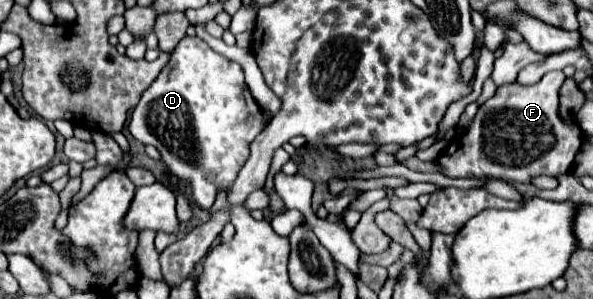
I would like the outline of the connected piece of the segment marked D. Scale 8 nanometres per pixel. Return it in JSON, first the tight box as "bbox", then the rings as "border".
{"bbox":[129,35,263,209],"border":[[[185,35],[171,51],[159,77],[143,93],[129,121],[131,135],[155,145],[163,163],[183,181],[191,181],[193,199],[209,209],[217,185],[229,189],[249,157],[249,143],[263,131],[263,113],[243,79],[243,69],[215,53],[199,37]]]}

